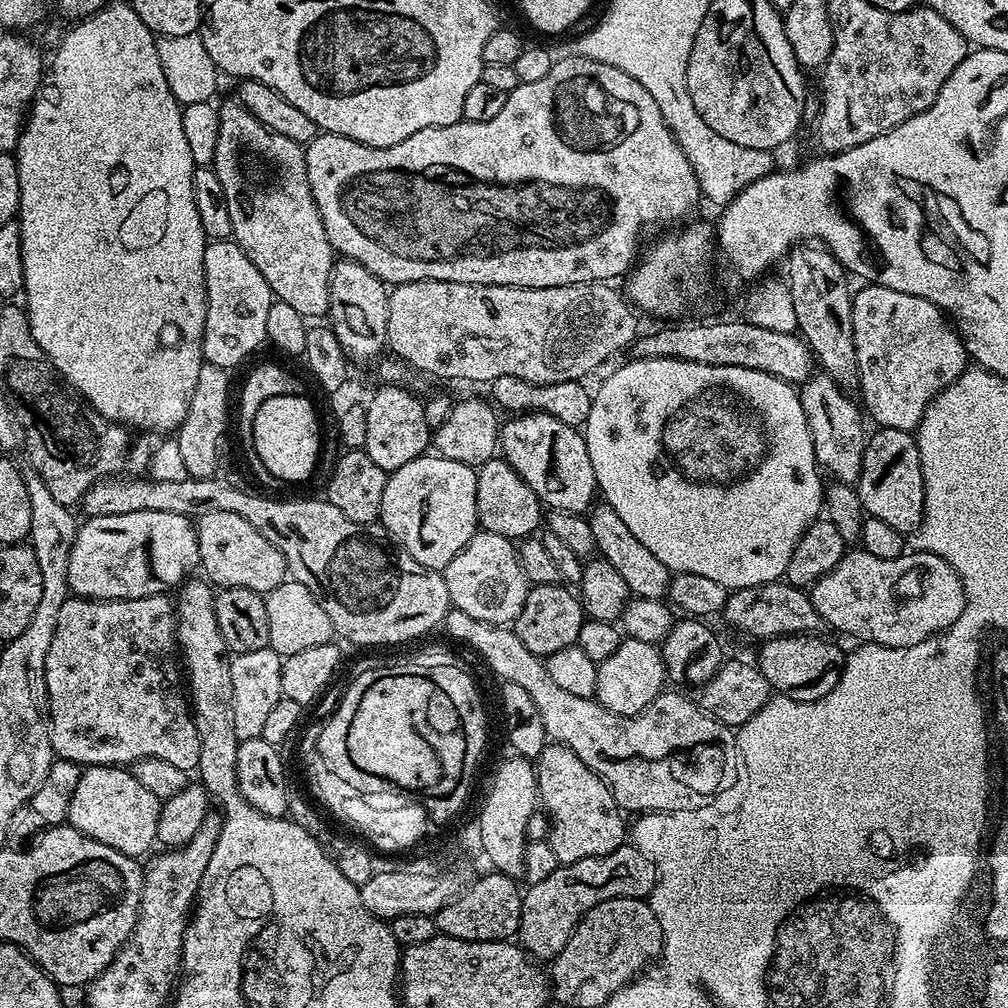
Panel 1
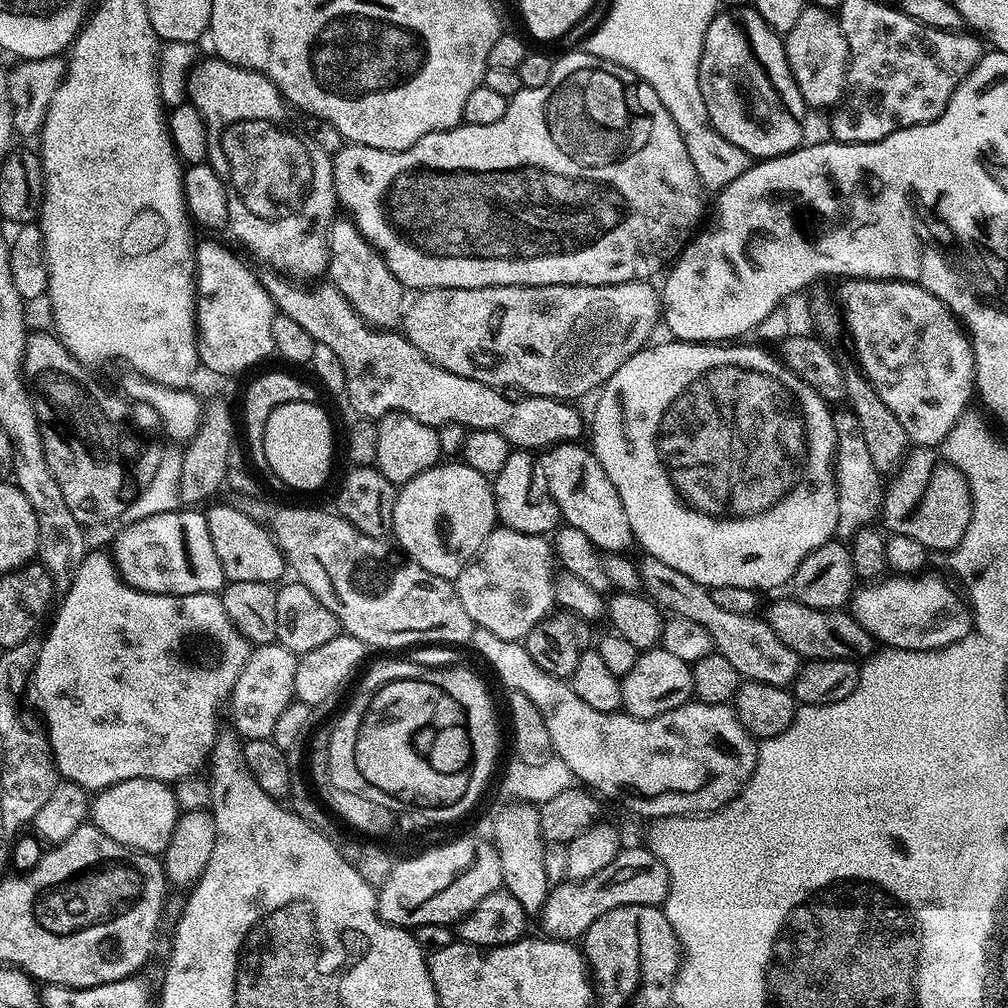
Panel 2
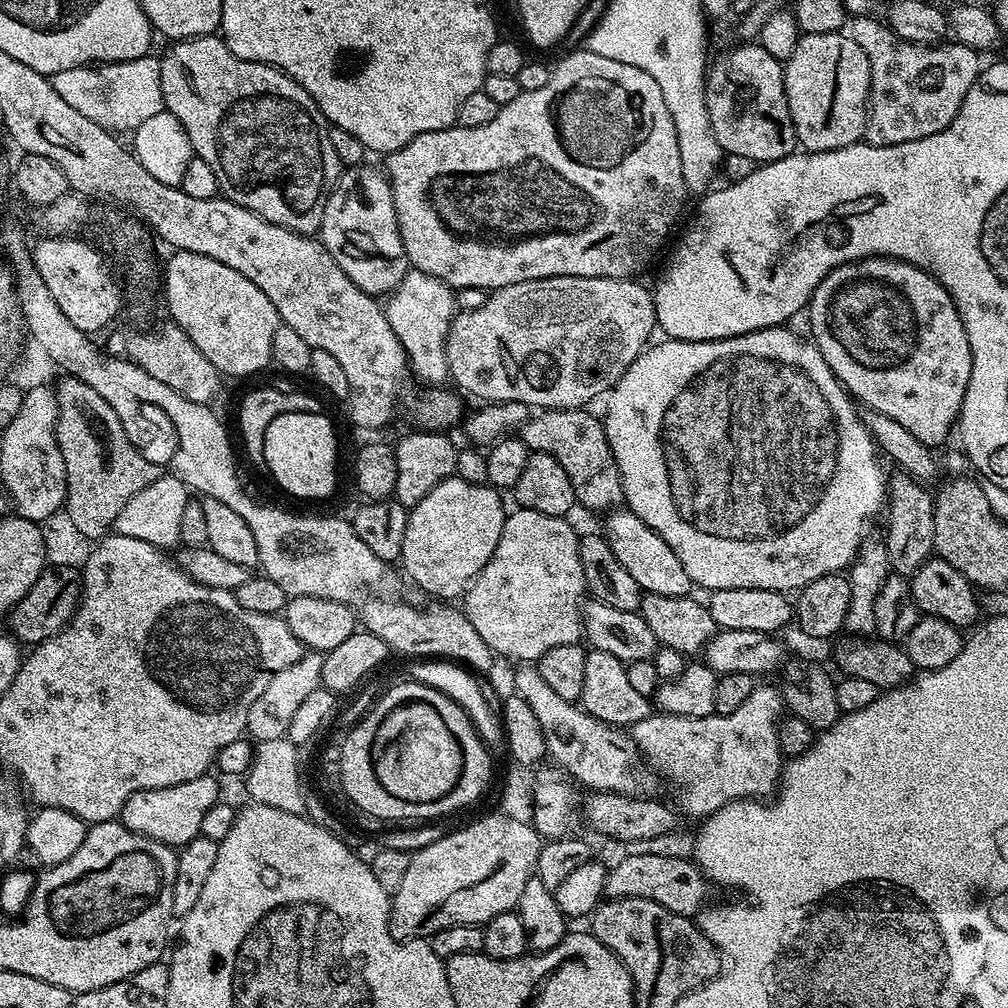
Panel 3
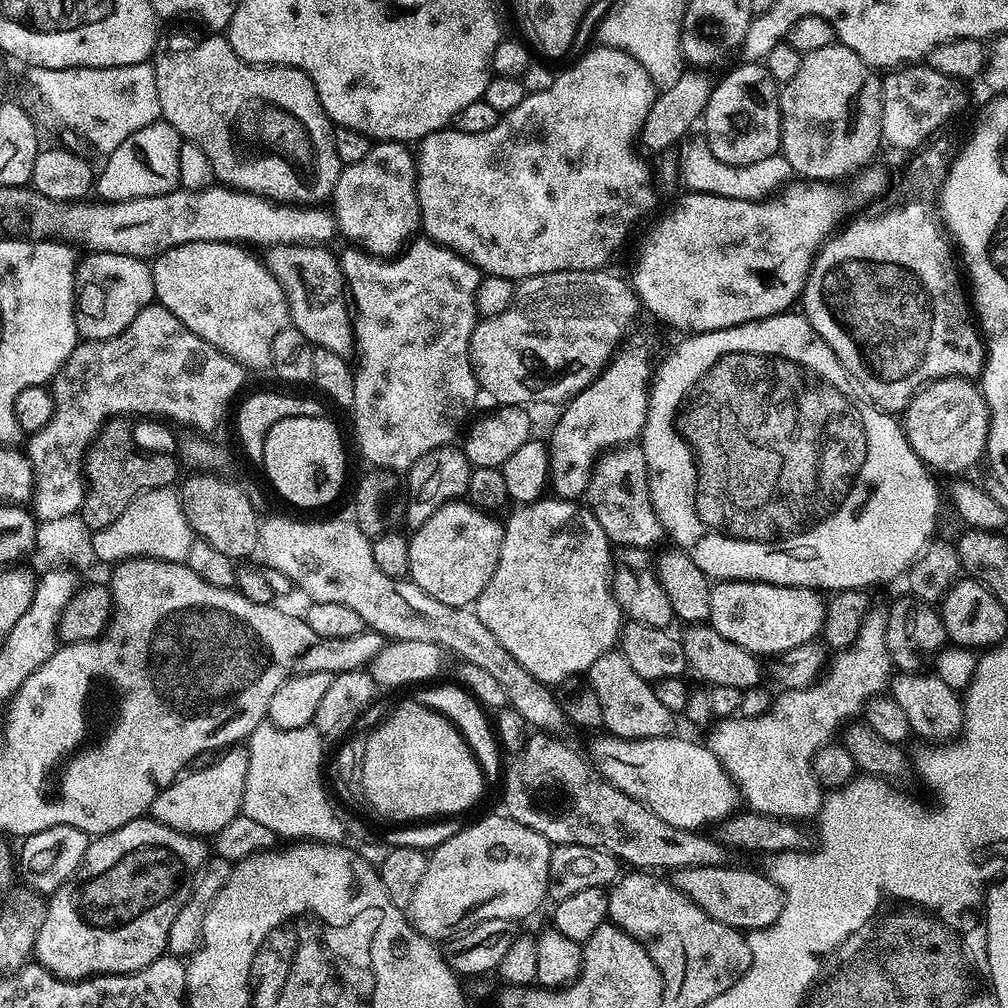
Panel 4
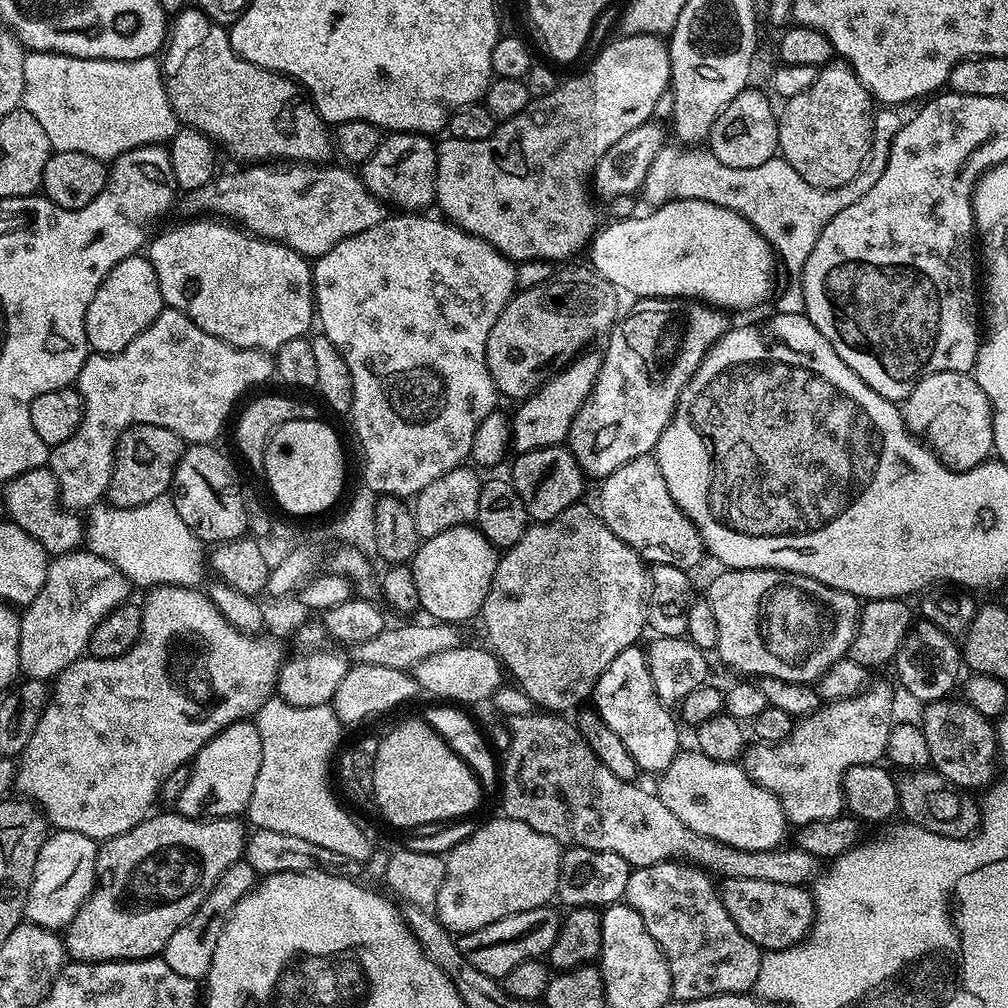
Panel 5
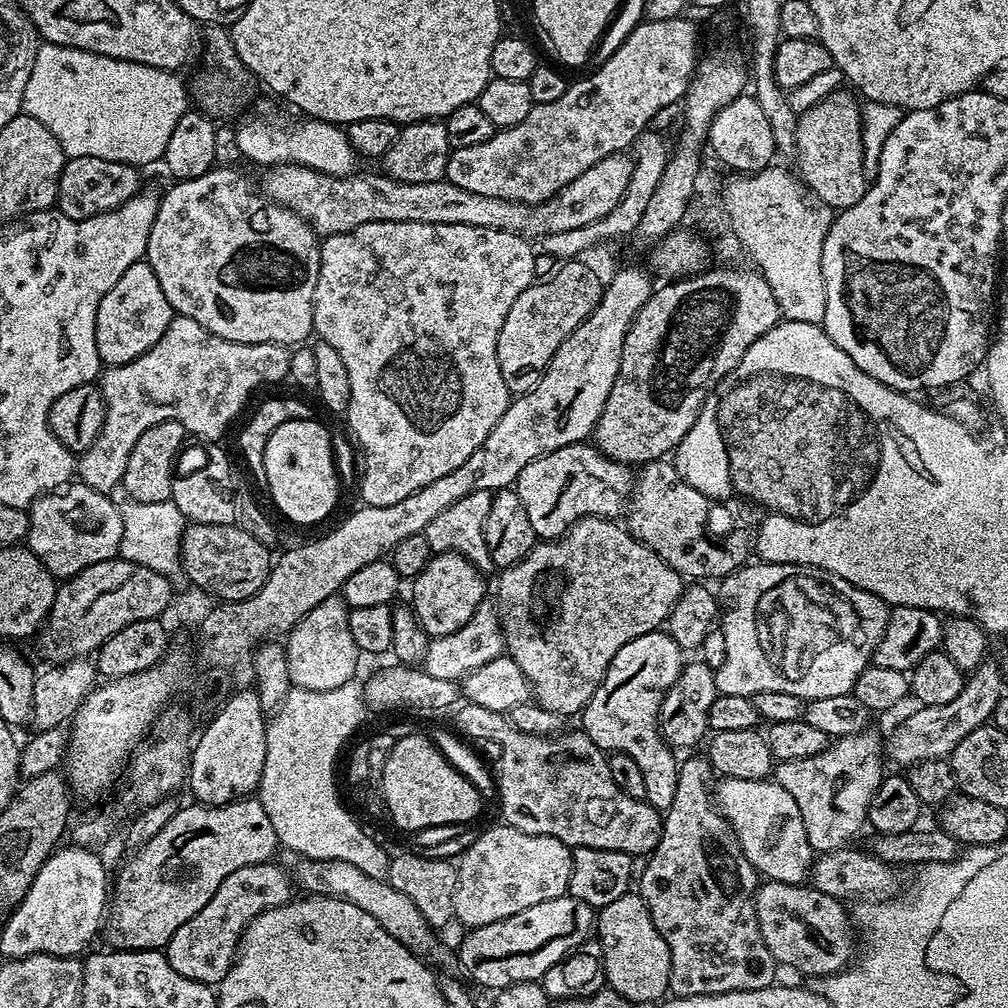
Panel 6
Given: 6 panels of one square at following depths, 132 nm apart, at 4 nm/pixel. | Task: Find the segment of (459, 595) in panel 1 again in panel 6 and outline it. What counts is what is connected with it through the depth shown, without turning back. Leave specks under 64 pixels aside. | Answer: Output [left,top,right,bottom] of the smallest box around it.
[494,516,686,718]

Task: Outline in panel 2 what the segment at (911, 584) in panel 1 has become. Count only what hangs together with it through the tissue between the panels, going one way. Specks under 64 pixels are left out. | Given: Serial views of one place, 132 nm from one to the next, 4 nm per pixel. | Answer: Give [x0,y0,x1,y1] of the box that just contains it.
[850,575,970,652]

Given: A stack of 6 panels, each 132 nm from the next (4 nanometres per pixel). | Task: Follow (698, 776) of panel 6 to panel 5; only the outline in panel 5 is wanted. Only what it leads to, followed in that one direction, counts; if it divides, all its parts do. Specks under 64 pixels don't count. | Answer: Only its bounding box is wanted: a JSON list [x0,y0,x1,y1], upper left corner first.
[624,862,762,1000]

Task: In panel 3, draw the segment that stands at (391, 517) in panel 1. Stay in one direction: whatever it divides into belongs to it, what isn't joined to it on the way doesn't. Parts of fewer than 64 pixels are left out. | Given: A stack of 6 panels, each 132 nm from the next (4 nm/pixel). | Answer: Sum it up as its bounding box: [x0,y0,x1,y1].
[399,474,506,602]

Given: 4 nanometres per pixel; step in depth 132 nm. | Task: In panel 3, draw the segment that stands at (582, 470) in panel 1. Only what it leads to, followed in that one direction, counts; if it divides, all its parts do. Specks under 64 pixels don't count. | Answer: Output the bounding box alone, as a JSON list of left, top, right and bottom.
[602,506,694,598]

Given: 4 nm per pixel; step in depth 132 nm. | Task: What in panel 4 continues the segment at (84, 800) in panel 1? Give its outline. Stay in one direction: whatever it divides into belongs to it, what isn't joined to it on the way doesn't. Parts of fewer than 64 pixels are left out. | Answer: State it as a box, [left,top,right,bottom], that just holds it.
[151,746,248,838]

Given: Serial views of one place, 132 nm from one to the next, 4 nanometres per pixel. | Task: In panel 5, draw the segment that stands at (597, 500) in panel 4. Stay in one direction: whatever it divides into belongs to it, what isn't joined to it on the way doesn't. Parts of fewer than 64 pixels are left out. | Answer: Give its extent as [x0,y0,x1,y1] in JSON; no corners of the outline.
[598,455,705,570]

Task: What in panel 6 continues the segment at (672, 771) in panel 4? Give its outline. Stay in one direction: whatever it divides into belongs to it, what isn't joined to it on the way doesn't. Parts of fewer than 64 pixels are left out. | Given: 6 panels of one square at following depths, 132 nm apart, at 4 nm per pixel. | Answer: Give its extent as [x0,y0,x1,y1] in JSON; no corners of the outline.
[714,776,814,885]

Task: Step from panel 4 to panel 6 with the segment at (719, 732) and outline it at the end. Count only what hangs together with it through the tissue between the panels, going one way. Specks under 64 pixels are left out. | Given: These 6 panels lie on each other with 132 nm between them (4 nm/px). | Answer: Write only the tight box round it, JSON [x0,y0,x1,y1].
[774,730,885,853]

